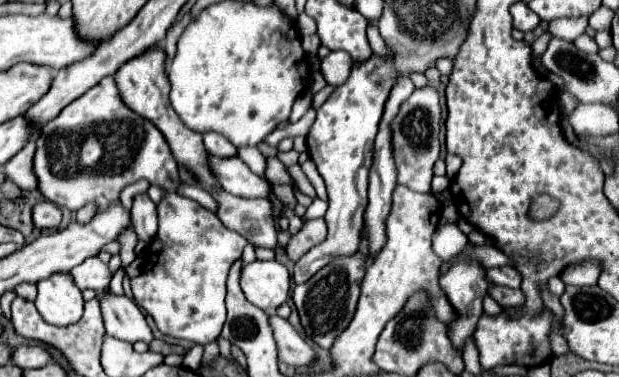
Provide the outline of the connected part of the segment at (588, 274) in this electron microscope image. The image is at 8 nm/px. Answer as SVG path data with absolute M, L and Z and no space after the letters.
M595 262L589 264L573 264L565 268L561 280L565 286L595 286L599 276L599 266Z

